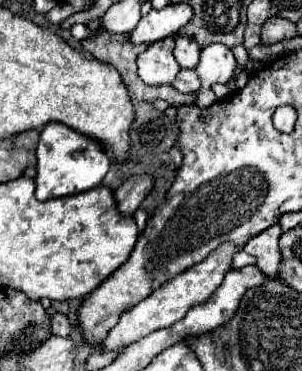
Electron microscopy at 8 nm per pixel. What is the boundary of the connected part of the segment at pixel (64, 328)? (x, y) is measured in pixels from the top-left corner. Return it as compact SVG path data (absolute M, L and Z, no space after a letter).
M56 313L56 315L52 315L50 323L52 323L50 327L52 327L52 333L54 333L54 335L58 335L58 337L68 337L68 335L70 335L72 325L70 325L70 321L66 319L66 315Z

